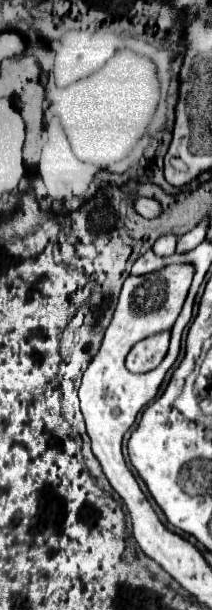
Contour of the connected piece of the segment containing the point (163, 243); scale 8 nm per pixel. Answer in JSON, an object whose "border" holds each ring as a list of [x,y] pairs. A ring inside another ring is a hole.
{"border":[[[174,235],[160,237],[160,239],[154,243],[152,251],[154,251],[158,257],[168,257],[168,255],[172,255],[172,253],[176,251],[176,237],[174,237]]]}

